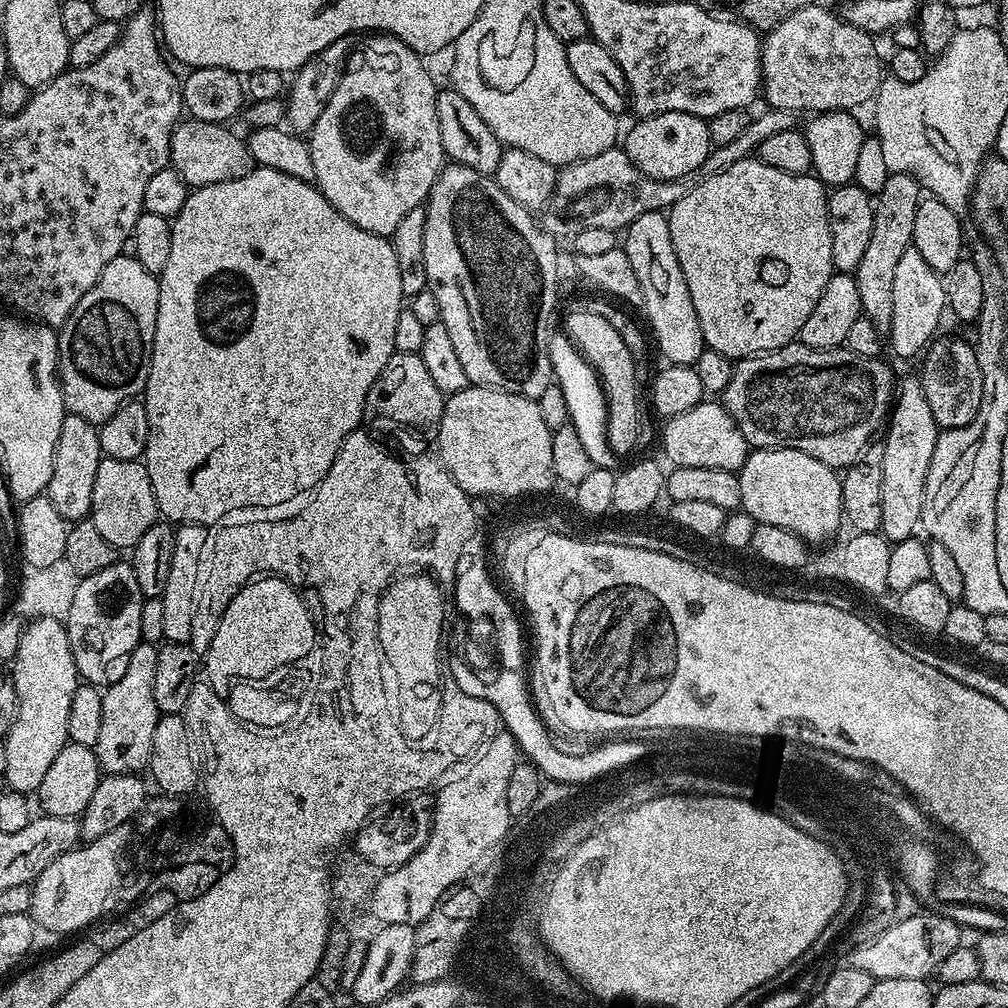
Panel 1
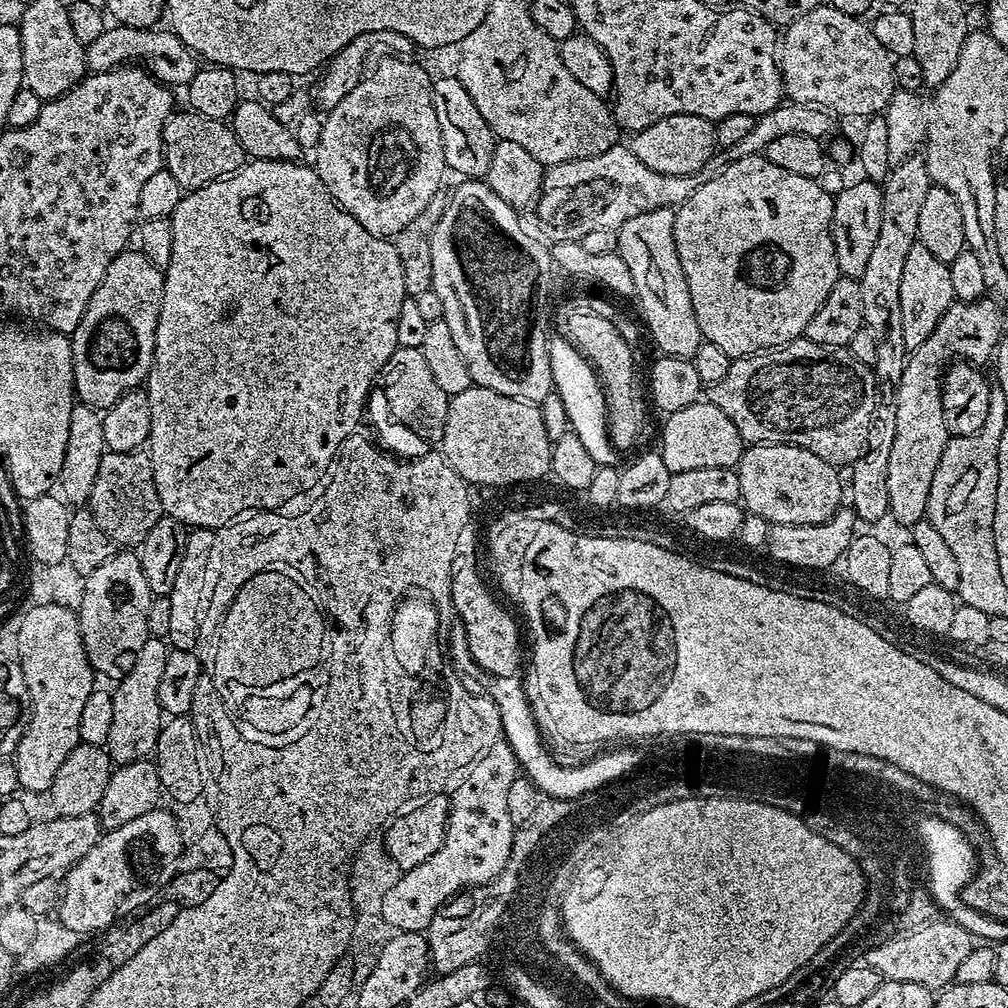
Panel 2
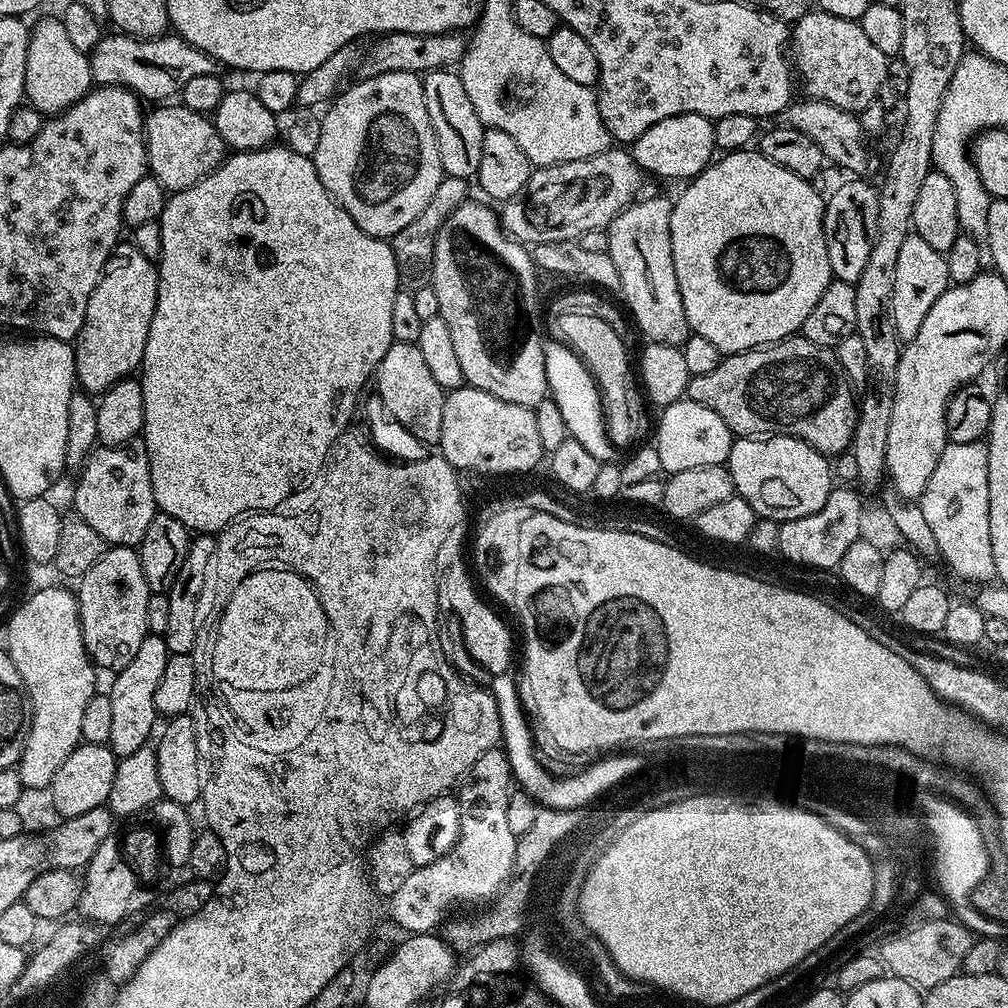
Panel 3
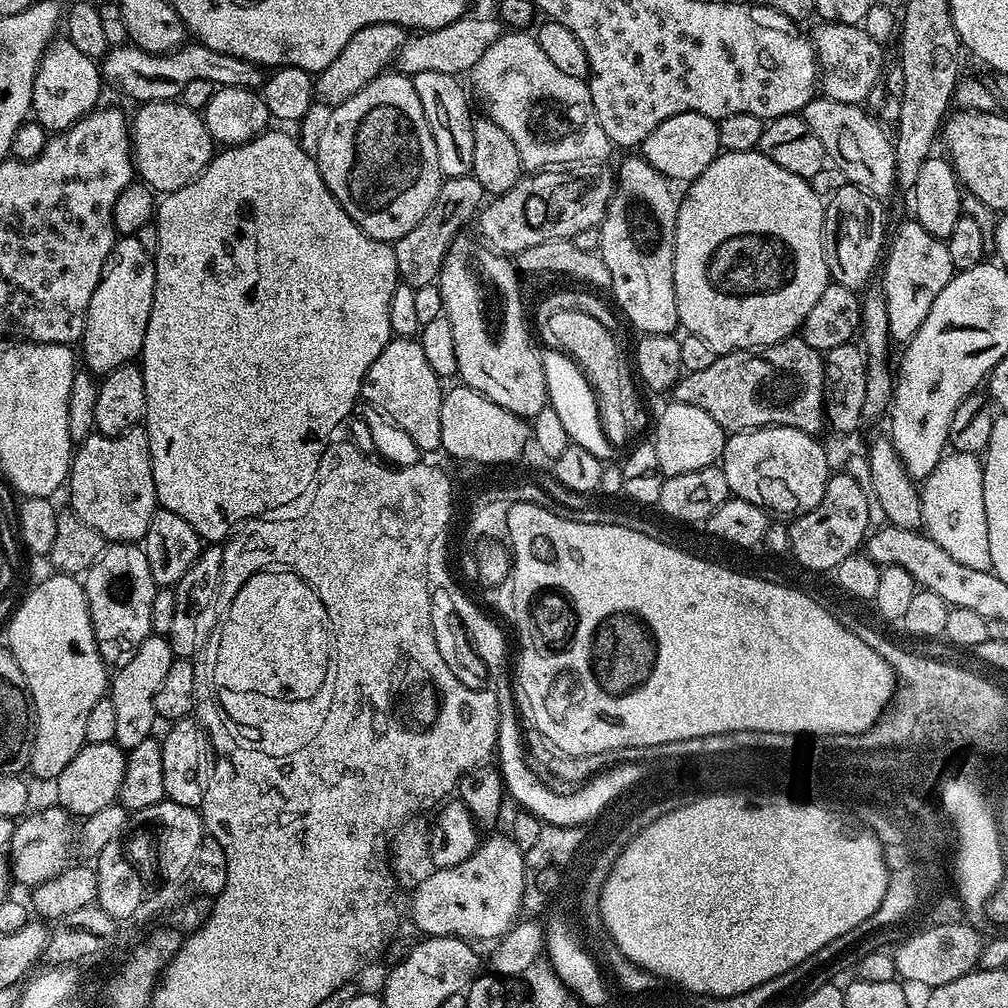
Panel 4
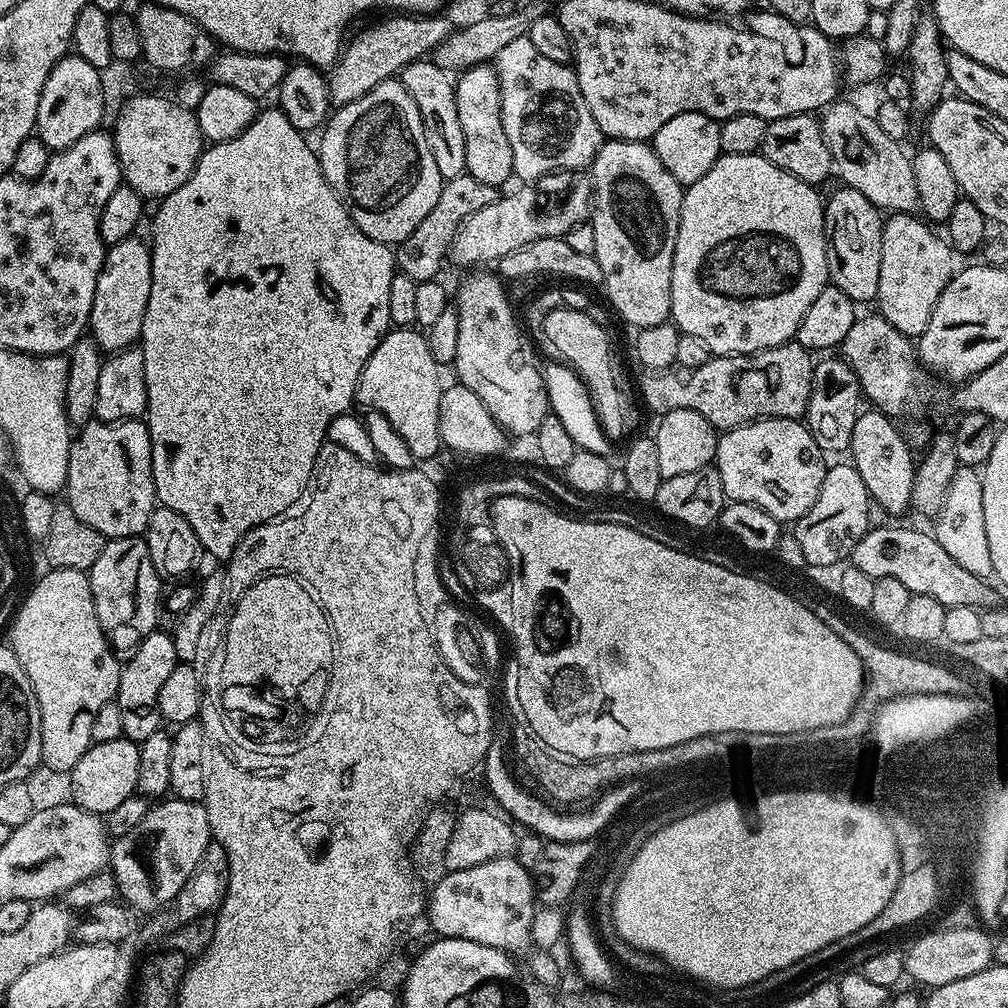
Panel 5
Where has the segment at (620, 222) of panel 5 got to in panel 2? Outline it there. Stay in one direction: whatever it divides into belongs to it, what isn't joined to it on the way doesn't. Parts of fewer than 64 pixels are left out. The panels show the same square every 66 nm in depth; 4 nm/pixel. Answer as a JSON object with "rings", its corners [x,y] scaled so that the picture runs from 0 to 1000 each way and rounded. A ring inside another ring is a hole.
{"rings":[[[654,206],[625,216],[611,230],[611,245],[617,260],[621,260],[625,268],[631,289],[629,301],[635,305],[634,316],[642,332],[644,329],[651,340],[650,348],[682,357],[692,347],[696,334],[692,317],[688,315],[681,276],[677,272],[677,260],[669,244],[668,213],[668,207]]]}

